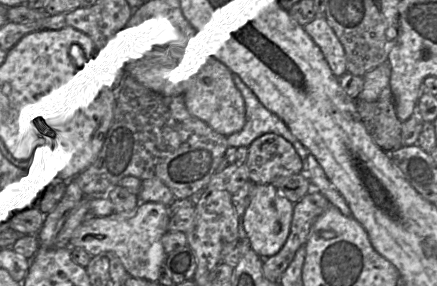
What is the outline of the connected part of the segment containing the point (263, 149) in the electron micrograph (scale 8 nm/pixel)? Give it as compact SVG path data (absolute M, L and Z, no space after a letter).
M274 132L261 134L247 146L245 163L254 184L269 184L276 177L303 172L303 162L292 144Z

